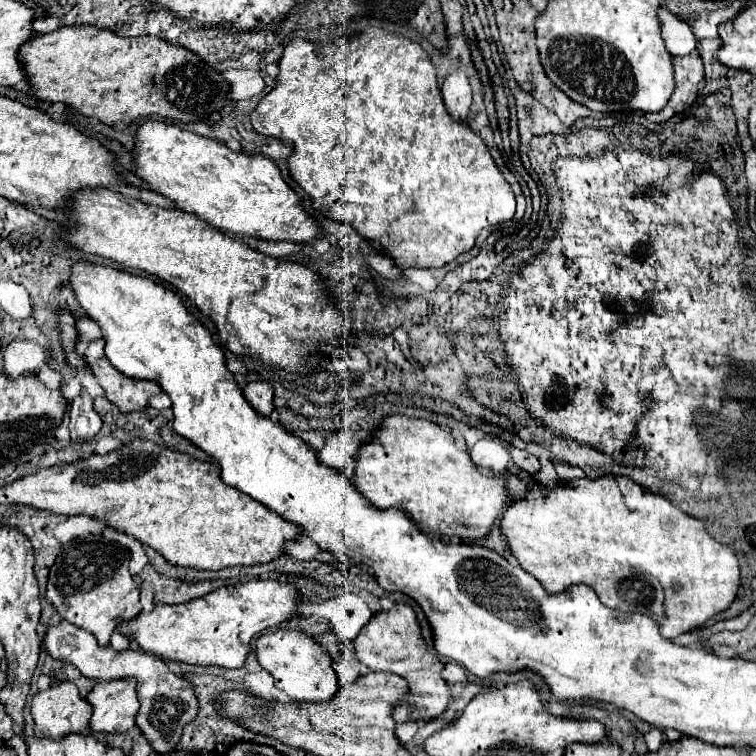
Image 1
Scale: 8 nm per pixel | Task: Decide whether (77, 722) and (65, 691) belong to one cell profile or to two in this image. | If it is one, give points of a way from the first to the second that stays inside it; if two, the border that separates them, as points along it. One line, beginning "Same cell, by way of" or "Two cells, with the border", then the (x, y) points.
Same cell, by way of (78, 711), (70, 709)

